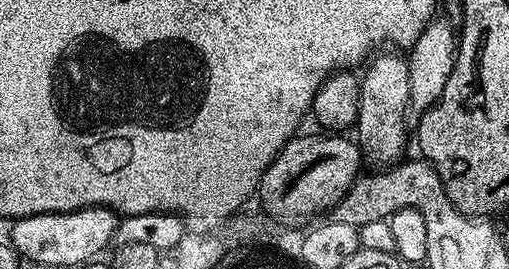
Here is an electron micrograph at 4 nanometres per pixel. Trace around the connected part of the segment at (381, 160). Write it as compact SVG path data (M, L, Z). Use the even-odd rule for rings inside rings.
M396 51L386 56L377 54L364 69L360 77L361 101L355 125L356 143L359 145L364 159L373 166L392 166L406 155L405 152L405 114L410 111L408 82L408 62L404 55ZM401 55L401 56L396 56ZM369 68L369 69L368 69ZM405 152L405 153L404 153Z

